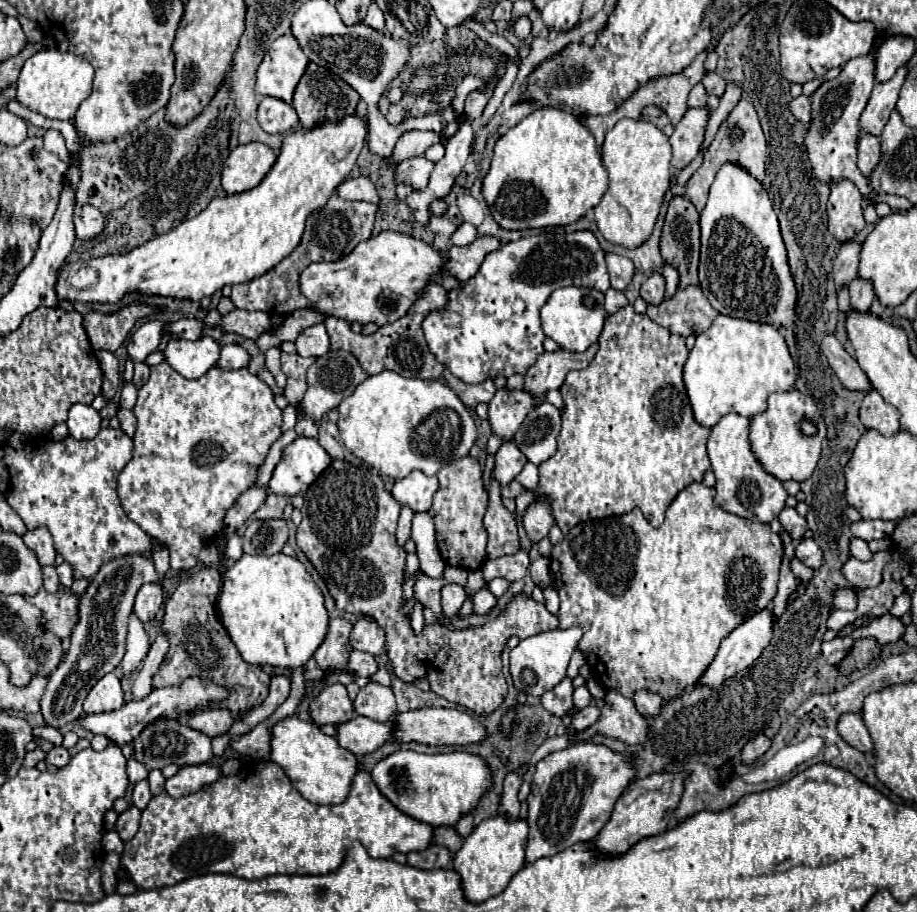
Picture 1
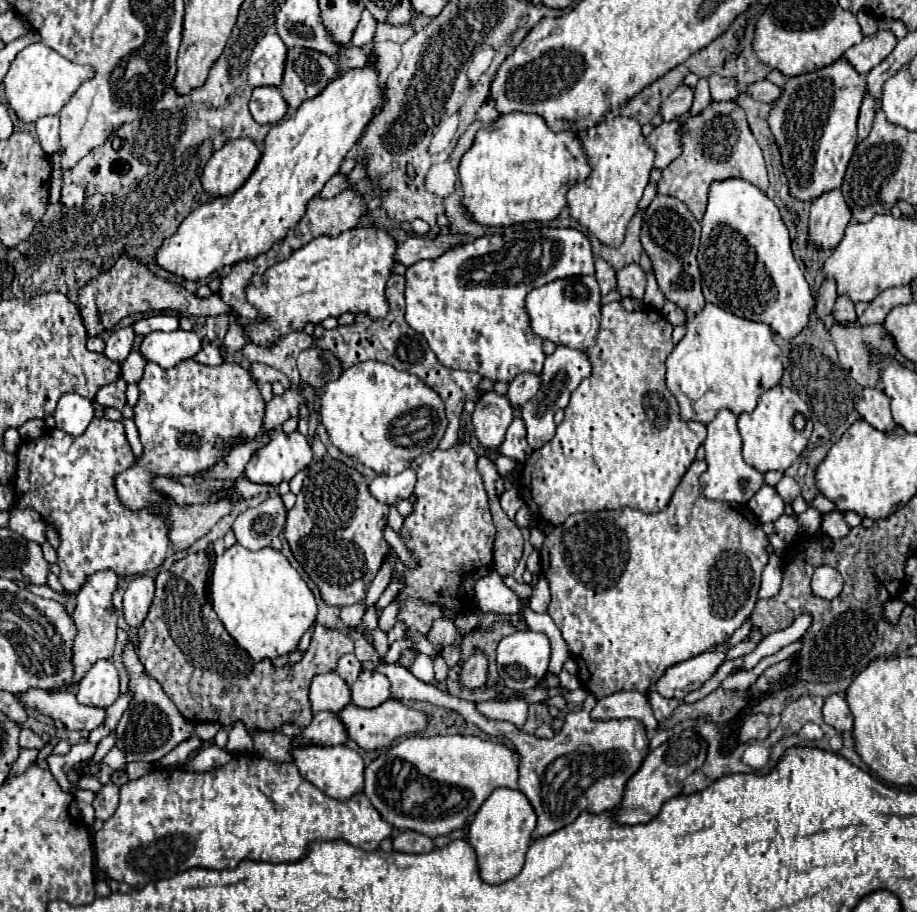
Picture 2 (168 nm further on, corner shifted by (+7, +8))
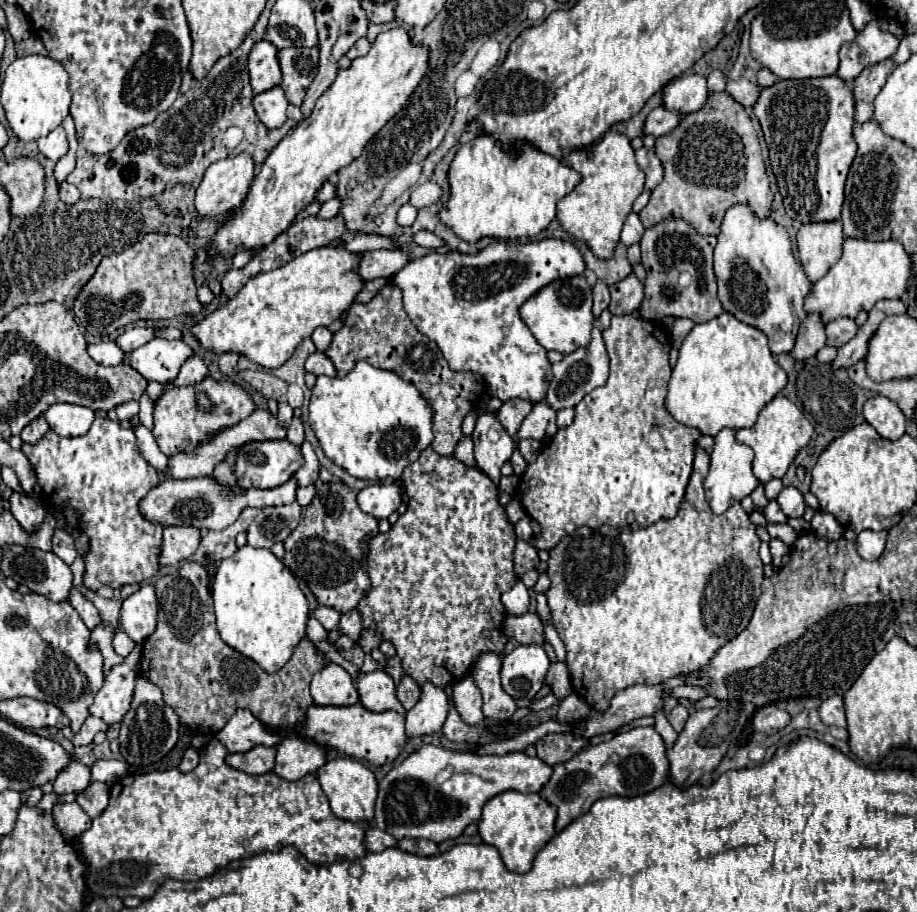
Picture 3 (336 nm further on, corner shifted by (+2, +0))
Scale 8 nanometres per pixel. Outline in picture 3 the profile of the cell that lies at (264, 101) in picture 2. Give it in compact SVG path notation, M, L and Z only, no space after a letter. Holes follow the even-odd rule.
M275 86L267 92L261 92L261 94L253 96L253 106L255 106L255 112L257 112L259 120L267 128L279 128L287 120L287 116L285 116L287 100L283 96L281 86Z

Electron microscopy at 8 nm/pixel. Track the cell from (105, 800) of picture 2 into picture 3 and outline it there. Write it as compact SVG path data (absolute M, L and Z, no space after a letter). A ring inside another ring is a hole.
M91 782L83 792L77 794L75 802L85 810L87 816L99 816L109 802L109 786L103 782Z

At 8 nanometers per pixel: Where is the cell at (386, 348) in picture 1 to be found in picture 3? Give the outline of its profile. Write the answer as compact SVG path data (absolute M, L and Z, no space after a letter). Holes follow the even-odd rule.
M383 286L369 304L353 304L347 312L343 328L333 334L333 342L325 352L337 366L337 376L347 376L357 360L365 360L375 368L395 372L403 380L411 382L419 394L433 408L433 450L441 456L451 456L457 440L461 440L461 422L477 406L479 396L485 390L483 376L475 372L455 372L449 368L439 346L431 342L407 316L399 288Z

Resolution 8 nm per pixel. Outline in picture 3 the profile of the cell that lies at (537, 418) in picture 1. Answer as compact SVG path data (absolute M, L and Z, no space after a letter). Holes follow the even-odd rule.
M595 326L591 332L589 346L577 348L575 352L563 356L561 362L553 364L553 382L549 386L545 400L549 400L549 404L553 404L553 408L557 408L557 410L577 406L585 394L589 394L591 390L603 386L607 382L607 374L609 374L609 356L605 350L603 336L601 336L601 328Z

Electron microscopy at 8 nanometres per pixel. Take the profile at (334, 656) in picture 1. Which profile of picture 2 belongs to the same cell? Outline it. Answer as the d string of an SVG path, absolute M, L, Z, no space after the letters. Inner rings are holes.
M188 554L156 576L156 596L150 612L138 628L138 658L166 696L190 722L218 722L222 726L242 722L254 730L274 730L284 722L308 726L312 710L308 688L316 674L334 672L338 660L354 652L350 634L316 624L304 658L290 666L274 668L270 660L252 660L226 632L208 598L210 562L206 556Z

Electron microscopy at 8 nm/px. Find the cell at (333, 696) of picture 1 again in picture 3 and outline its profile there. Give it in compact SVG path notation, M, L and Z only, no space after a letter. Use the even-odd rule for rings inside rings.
M327 664L313 676L311 694L319 706L351 706L359 702L353 678L337 664Z

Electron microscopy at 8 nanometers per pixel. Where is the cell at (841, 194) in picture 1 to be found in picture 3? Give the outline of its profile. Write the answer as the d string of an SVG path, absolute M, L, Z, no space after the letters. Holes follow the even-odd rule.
M841 222L833 224L803 224L797 232L797 250L801 266L809 282L817 282L841 256L843 244Z

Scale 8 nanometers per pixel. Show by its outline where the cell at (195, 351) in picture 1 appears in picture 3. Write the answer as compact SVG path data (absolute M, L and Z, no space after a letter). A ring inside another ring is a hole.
M153 338L147 344L135 348L129 356L129 364L145 376L145 380L171 382L183 362L193 356L193 350L183 340Z

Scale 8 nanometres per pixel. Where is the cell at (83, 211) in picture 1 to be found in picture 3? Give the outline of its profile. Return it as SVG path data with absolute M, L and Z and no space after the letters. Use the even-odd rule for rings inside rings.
M61 182L61 184L59 184L59 198L61 198L65 204L75 204L75 202L81 198L81 194L79 194L77 186L73 186L73 184L69 184L69 182Z

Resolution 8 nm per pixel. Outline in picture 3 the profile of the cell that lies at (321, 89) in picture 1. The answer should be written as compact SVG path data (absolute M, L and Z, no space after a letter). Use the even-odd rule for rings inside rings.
M283 48L277 54L283 80L281 88L285 92L285 98L299 106L305 98L305 92L309 84L313 82L313 76L317 74L317 60L319 60L319 48Z

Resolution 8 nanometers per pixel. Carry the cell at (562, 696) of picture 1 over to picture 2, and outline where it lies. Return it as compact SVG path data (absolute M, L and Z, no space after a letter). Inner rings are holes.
M380 664L374 670L388 676L392 684L392 694L398 700L426 700L436 706L452 708L466 718L466 722L478 726L490 736L508 738L516 752L520 754L520 778L518 790L530 800L538 822L532 832L532 840L544 838L552 832L558 832L570 826L580 812L602 814L614 810L620 800L628 778L640 768L644 756L648 754L648 736L644 726L638 720L590 720L590 711L596 705L597 698L589 694L584 708L579 712L568 712L564 716L562 730L552 740L540 740L540 746L530 746L530 734L516 730L510 722L490 720L482 716L474 702L466 702L448 694L442 694L436 686L424 684L410 674L408 668L400 664Z

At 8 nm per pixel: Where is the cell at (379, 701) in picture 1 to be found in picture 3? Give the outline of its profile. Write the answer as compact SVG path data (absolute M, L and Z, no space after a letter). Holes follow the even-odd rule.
M367 672L357 678L359 702L371 712L387 712L395 710L399 714L407 714L401 702L395 696L395 682L387 672Z

